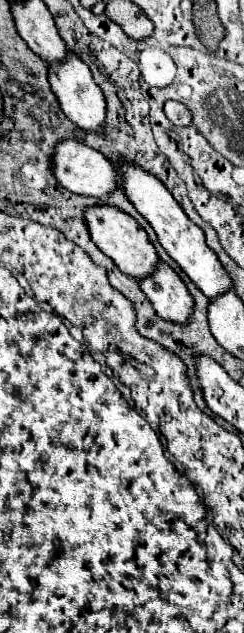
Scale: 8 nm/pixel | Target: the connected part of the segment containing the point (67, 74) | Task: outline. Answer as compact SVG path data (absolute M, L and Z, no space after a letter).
M76 54L68 56L68 60L64 60L64 64L48 64L48 82L50 82L54 96L60 102L62 112L68 116L68 120L72 120L76 126L80 126L84 130L100 132L100 128L104 124L104 116L106 116L104 94L96 86L94 78L90 74L90 68Z

